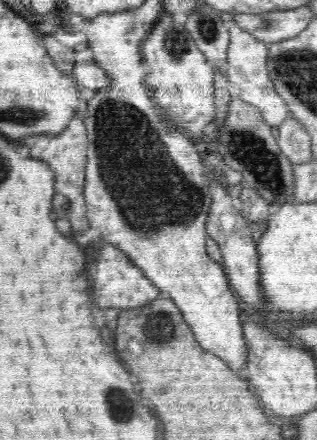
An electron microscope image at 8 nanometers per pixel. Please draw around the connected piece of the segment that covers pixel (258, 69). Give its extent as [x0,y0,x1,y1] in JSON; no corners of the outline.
[227,22,289,129]

